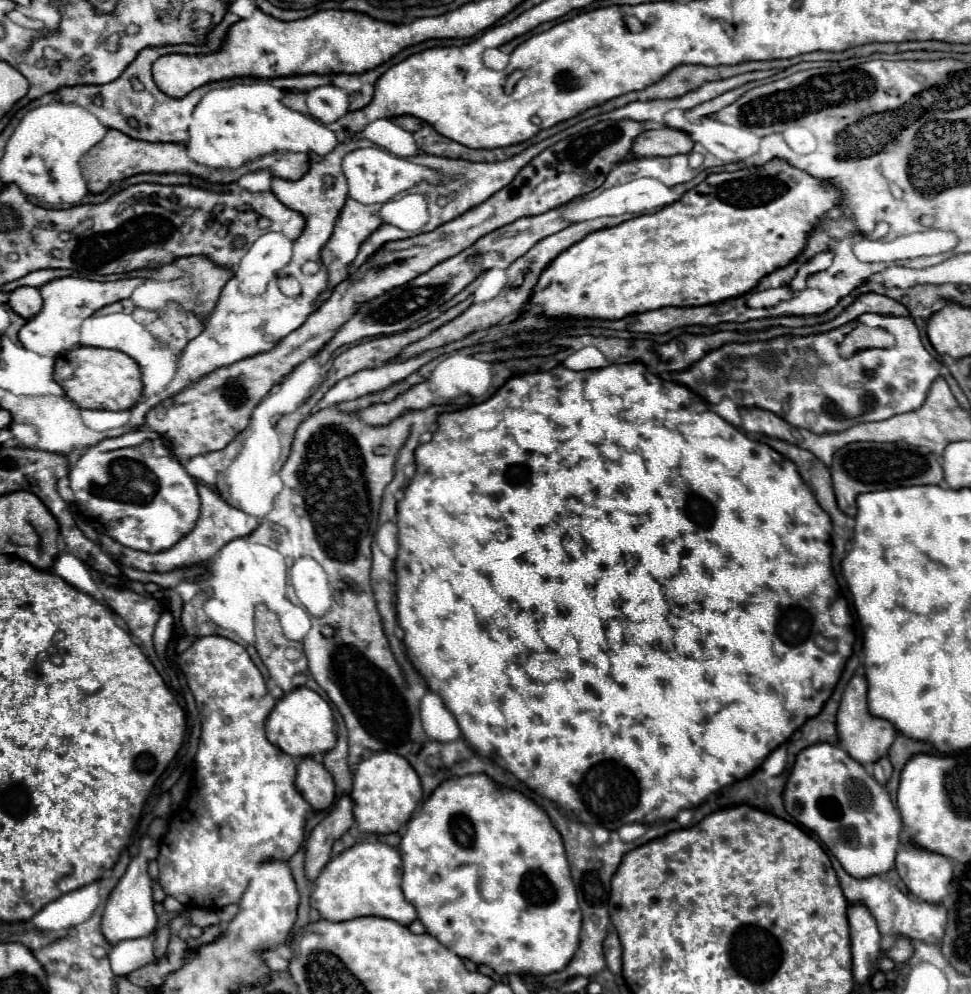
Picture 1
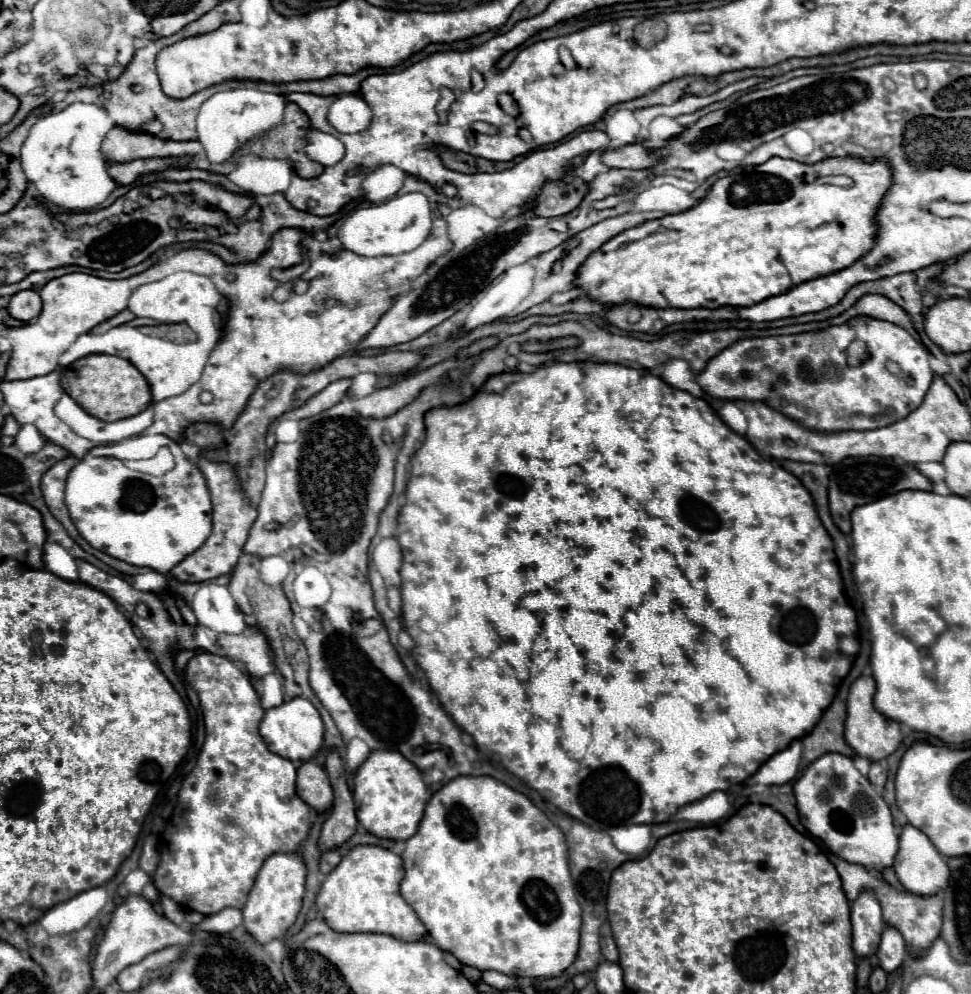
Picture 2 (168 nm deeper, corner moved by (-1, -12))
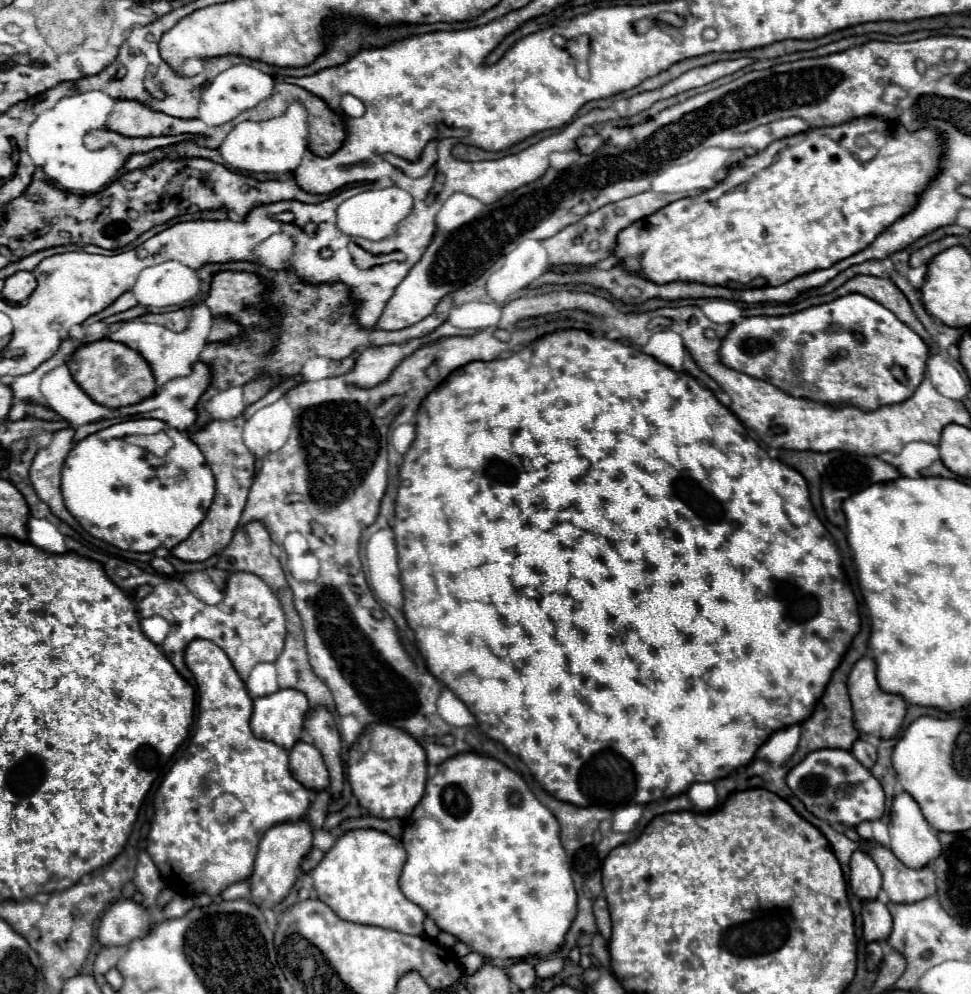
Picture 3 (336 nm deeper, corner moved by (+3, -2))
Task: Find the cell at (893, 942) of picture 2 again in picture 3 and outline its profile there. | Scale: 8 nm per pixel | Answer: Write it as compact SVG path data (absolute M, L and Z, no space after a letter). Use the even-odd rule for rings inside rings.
M878 899L862 901L862 929L864 939L870 941L884 941L892 931L892 915L884 903Z

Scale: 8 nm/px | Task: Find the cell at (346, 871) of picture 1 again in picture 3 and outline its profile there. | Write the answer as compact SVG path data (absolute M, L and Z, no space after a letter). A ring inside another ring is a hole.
M352 829L336 839L332 849L324 853L322 861L310 871L310 875L318 899L328 903L340 919L394 929L408 935L422 935L426 913L406 899L398 887L404 861L406 851L398 839L376 829Z

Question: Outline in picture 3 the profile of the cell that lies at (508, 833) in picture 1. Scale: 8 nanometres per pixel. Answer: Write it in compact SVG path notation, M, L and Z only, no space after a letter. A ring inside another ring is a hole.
M466 751L464 755L454 755L452 759L446 759L444 763L440 763L438 773L426 781L426 793L422 801L414 807L412 815L404 823L402 845L408 853L408 859L400 875L400 889L412 903L420 905L426 911L426 915L432 917L442 931L452 933L454 937L458 937L462 943L466 943L472 951L480 953L482 957L524 959L528 955L550 955L562 945L568 933L568 927L572 925L572 919L576 917L576 891L574 891L566 851L560 843L558 833L560 833L560 825L556 823L556 817L534 797L526 781L516 771L508 769L494 757L488 757L482 753Z

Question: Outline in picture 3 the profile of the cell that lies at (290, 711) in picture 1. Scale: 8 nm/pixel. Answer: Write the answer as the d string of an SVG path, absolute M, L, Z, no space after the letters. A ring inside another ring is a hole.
M280 689L254 701L250 727L256 737L292 749L300 741L308 699L298 689Z

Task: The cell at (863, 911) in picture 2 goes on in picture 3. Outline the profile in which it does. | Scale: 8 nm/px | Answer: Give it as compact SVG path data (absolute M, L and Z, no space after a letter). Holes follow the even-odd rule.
M854 851L850 861L850 887L860 899L876 899L880 891L880 871L864 851Z

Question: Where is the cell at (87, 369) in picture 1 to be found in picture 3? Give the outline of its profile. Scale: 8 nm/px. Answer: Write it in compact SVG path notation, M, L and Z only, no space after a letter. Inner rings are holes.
M100 339L100 341L78 347L70 355L68 367L76 383L86 391L86 395L90 395L96 403L110 407L110 409L140 403L156 391L156 381L146 359L138 351L118 341Z

